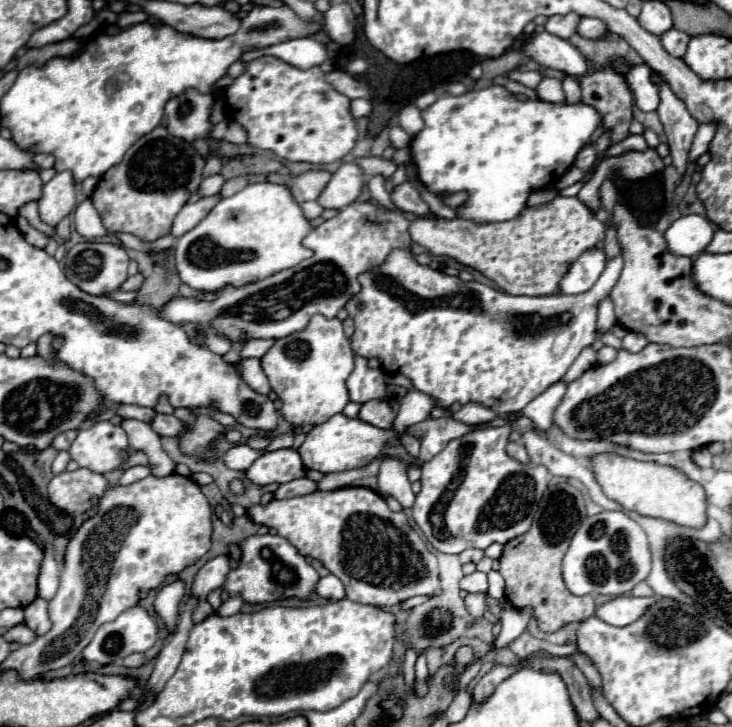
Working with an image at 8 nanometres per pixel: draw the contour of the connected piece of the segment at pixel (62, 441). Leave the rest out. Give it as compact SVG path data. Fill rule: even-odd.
M68 430L68 432L62 432L62 434L58 434L58 436L52 440L52 446L54 446L56 450L68 450L68 448L70 448L70 444L74 442L76 434L78 434L78 430Z

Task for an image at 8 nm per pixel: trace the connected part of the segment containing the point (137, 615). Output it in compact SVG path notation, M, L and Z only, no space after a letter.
M134 606L134 608L124 610L114 622L102 624L102 628L98 628L98 632L94 634L90 644L84 648L82 658L86 662L112 664L114 660L122 660L132 652L146 652L148 648L154 646L154 642L158 640L158 634L160 634L158 622L142 606Z

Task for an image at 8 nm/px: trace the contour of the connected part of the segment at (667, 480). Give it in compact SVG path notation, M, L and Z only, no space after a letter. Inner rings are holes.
M612 452L590 458L590 468L602 492L624 506L644 516L666 518L682 526L700 528L706 522L706 494L700 484L690 480L682 470L658 462L640 462Z

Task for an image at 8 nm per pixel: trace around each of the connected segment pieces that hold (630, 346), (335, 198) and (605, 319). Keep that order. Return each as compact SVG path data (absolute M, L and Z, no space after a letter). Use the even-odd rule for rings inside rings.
M628 332L622 338L622 348L628 350L628 352L640 352L646 344L648 344L648 340L642 334L638 334L638 332Z
M342 162L342 166L332 174L328 186L318 196L322 208L344 208L352 204L364 186L364 174L354 162Z
M606 298L606 300L602 300L602 304L598 308L598 330L604 334L604 332L612 330L614 324L616 324L616 320L614 320L614 308L610 304L610 298Z

